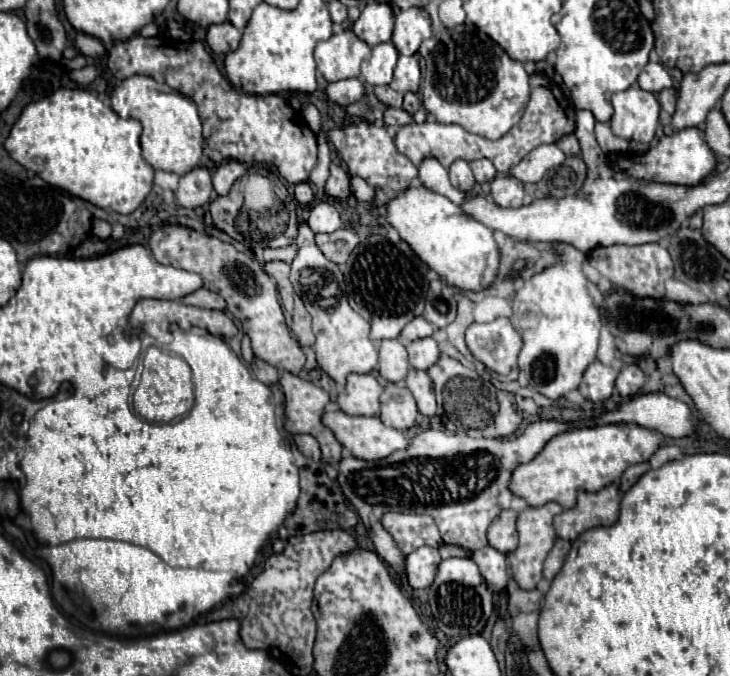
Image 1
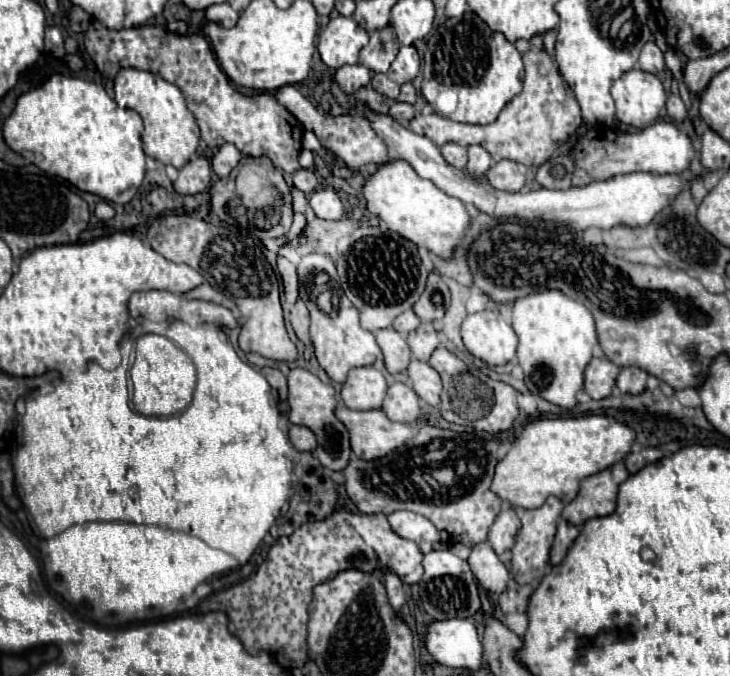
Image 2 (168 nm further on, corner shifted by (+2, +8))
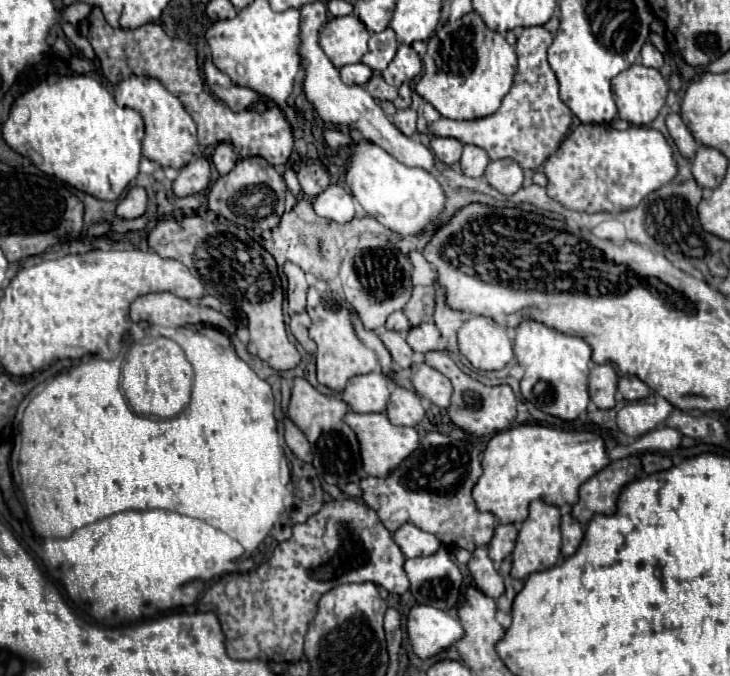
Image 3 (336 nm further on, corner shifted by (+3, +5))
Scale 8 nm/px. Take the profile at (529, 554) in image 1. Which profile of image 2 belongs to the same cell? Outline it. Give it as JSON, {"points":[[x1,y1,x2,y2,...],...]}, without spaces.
{"points":[[548,497,542,507,522,511,522,529,516,537,516,545,512,547,512,575,516,583,526,585,546,575,548,561,550,561,550,549,554,545,554,535,556,535,556,523,558,523,562,509,564,505,558,497]]}

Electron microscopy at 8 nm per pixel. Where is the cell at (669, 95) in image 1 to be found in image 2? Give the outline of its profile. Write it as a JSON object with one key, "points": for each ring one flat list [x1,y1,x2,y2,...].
{"points":[[668,95,666,111,668,111,668,117,670,117,672,121,676,121,676,123,682,123,682,121,686,119,686,115,688,115,688,111,686,111,680,95]]}

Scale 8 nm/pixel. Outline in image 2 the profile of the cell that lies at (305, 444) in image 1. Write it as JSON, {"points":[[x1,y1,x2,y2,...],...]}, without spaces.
{"points":[[290,425,288,435,290,435,290,439,298,451,314,451,316,449,316,437,308,427]]}

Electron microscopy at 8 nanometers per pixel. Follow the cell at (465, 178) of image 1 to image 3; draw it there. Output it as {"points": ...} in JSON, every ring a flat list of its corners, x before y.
{"points":[[433,136,431,138,431,148,435,152,435,156,447,164,447,166,453,166,461,160,461,152,463,152,463,144,459,140,453,140,453,138,437,138]]}

